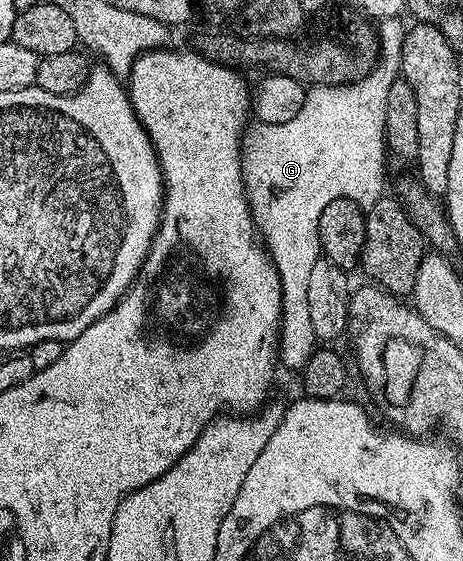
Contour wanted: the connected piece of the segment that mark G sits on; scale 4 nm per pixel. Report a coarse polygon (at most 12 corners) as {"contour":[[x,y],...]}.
{"contour":[[404,21],[367,77],[309,86],[240,145],[282,285],[278,357],[318,345],[306,300],[322,209],[386,195]]}

